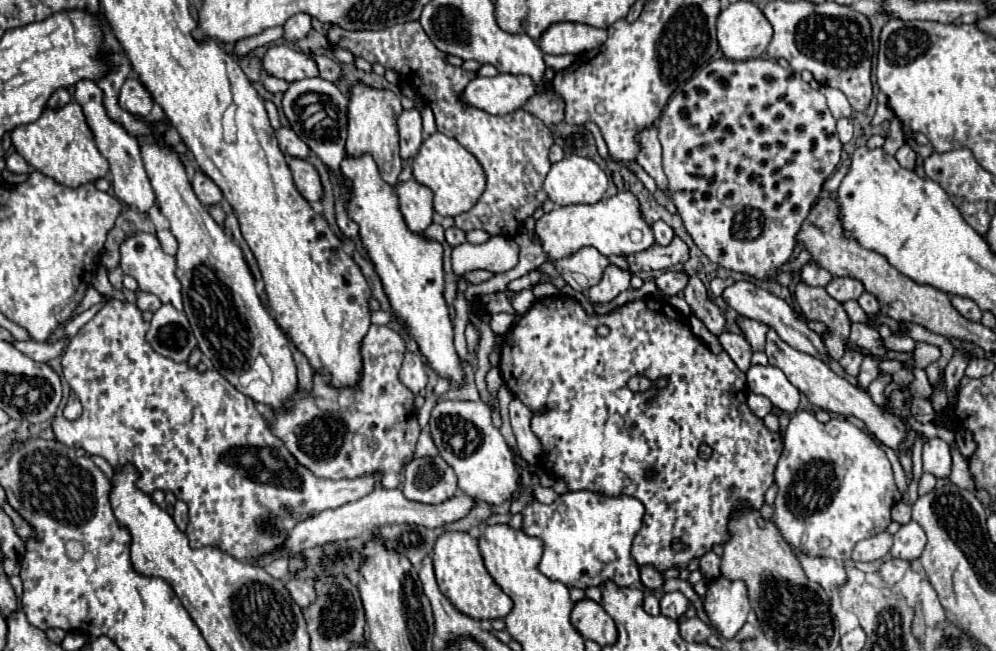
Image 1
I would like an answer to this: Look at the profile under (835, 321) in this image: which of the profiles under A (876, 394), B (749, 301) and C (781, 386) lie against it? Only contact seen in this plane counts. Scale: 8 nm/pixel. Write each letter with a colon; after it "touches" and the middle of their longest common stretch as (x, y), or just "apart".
A: apart
B: touches (825, 348)
C: apart

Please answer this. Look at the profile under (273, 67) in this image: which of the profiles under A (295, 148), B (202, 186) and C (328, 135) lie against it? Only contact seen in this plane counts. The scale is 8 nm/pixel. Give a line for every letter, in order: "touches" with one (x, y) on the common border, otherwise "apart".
A: apart
B: apart
C: touches (304, 78)

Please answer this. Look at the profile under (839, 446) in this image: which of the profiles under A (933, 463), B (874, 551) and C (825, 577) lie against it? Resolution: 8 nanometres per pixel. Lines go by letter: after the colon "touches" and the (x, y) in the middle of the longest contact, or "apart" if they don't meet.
A: apart
B: touches (862, 540)
C: touches (821, 556)

